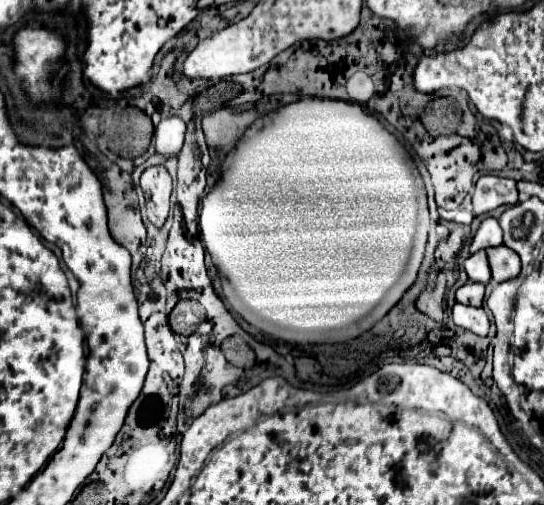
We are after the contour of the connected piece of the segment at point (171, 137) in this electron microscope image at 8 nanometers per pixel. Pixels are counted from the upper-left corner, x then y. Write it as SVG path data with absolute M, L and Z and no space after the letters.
M171 115L159 121L155 127L155 147L163 157L177 155L185 137L185 121L179 115Z

